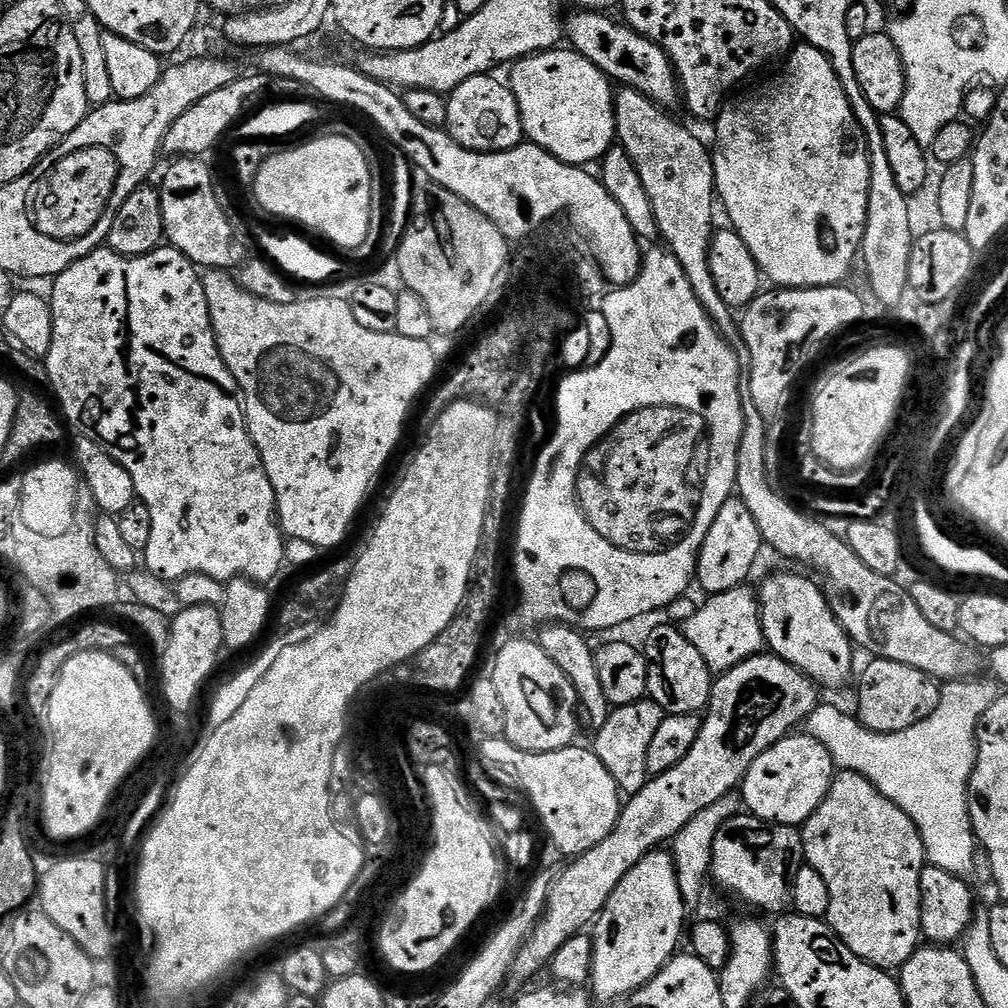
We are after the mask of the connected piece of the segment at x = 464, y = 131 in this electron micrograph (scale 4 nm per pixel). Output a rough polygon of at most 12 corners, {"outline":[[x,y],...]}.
{"outline":[[475,76],[447,93],[446,131],[472,152],[525,139],[511,87]]}

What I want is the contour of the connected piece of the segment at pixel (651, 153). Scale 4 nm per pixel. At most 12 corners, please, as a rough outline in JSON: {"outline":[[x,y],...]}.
{"outline":[[615,93],[659,239],[740,365],[750,350],[710,274],[714,156],[669,109]]}

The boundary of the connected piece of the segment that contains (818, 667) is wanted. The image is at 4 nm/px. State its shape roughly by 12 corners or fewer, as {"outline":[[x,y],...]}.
{"outline":[[792,572],[758,588],[764,643],[821,689],[854,645],[823,587]]}

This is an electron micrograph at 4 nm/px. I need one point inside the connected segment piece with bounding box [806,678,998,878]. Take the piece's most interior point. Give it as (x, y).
(925, 771)

